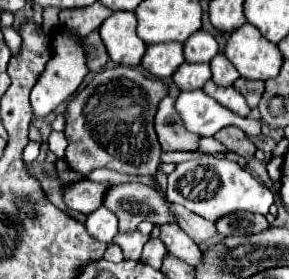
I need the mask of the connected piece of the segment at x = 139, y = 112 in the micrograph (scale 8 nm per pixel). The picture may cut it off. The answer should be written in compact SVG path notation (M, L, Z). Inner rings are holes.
M114 67L100 71L94 81L74 95L66 105L66 161L76 171L86 171L86 175L98 167L106 167L124 175L146 175L154 179L154 187L160 191L160 183L156 181L158 165L160 165L160 143L154 133L154 115L158 109L158 101L166 97L168 87L162 81L146 77L142 71L132 67Z

